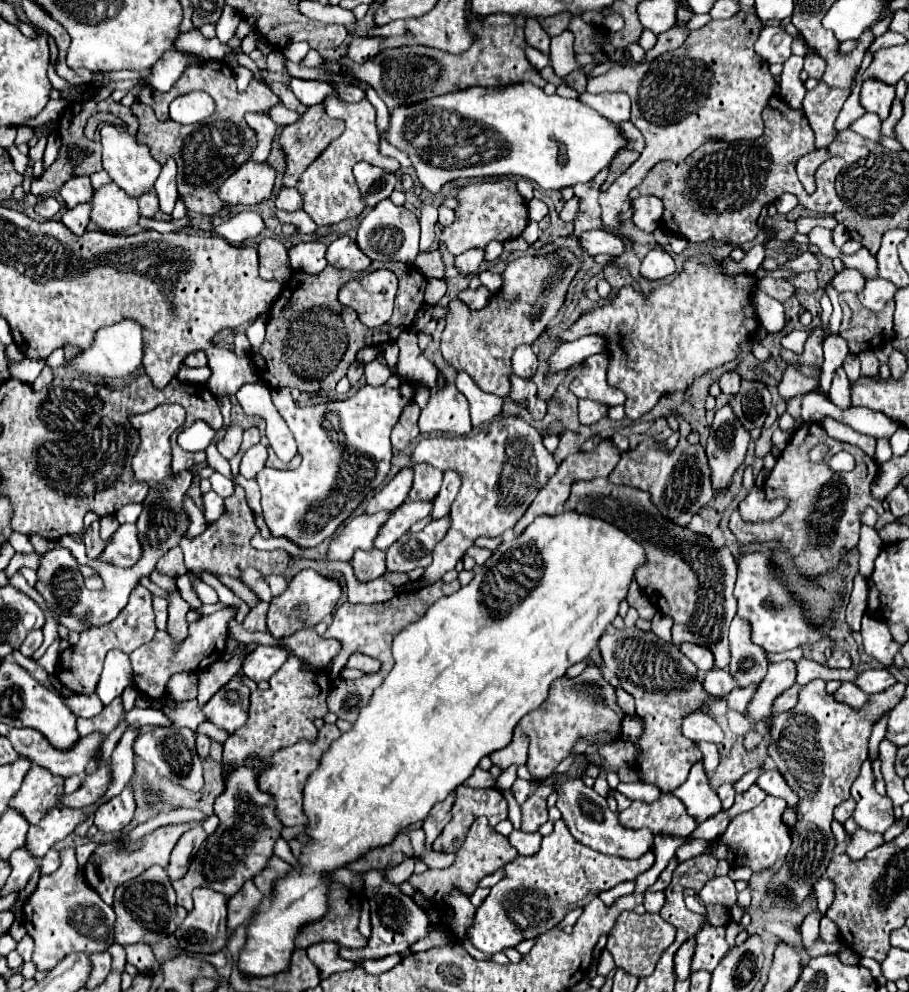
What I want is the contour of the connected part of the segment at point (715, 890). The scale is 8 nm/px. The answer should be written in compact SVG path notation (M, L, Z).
M716 876L706 882L704 890L700 890L704 904L720 904L724 908L732 908L736 902L736 886L728 876Z

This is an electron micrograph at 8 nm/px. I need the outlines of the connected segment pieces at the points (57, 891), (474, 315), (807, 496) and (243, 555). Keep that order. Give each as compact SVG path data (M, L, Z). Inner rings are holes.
M74 848L62 850L60 858L62 866L50 876L40 876L36 892L24 904L24 928L34 938L32 962L38 970L52 970L62 956L72 952L104 952L114 942L114 908L78 878Z
M558 248L542 256L522 256L512 260L500 274L502 288L492 294L490 302L482 310L470 310L462 300L452 298L440 344L444 360L452 368L468 372L480 390L502 398L510 396L512 352L522 344L532 346L534 340L542 336L550 320L556 318L562 308L568 286L580 266L582 260L578 260L578 256L568 248Z
M804 422L792 434L764 486L768 500L786 498L788 508L778 518L756 524L742 520L740 512L734 510L728 526L740 544L782 540L782 544L794 554L800 572L806 576L816 576L820 572L826 572L828 568L836 568L844 552L858 544L862 528L860 518L866 506L872 506L878 514L884 512L882 504L874 502L870 494L870 484L876 478L876 472L878 464L874 464L858 446L830 438L820 422ZM820 442L830 446L830 456L840 450L850 452L856 460L856 468L852 472L832 472L828 460L812 464L808 460L808 450Z
M234 484L234 494L224 498L224 514L208 524L208 528L204 530L204 534L196 536L194 540L186 540L186 542L180 542L180 548L184 552L184 560L186 560L186 568L194 574L202 574L202 572L208 572L212 576L222 576L222 574L228 574L228 576L234 576L236 580L242 580L242 572L246 568L256 568L262 578L268 580L268 576L272 574L284 574L288 570L288 564L292 560L290 554L286 554L284 550L272 550L272 552L266 552L266 550L256 550L252 548L250 540L260 534L260 528L256 526L256 518L254 518L254 512L248 508L246 504L246 492L242 486Z

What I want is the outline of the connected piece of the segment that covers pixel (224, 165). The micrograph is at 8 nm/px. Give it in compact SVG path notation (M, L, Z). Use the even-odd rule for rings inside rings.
M210 60L210 62L202 62L200 66L192 66L192 68L186 68L182 72L182 76L178 78L178 84L172 86L170 92L158 92L158 90L152 90L152 88L146 88L140 96L140 102L132 106L132 112L138 116L140 120L140 130L138 130L138 140L142 144L146 144L150 148L150 156L164 164L168 158L174 158L176 164L178 164L178 194L180 198L184 200L186 208L190 212L196 212L196 214L204 214L204 216L216 216L220 214L220 210L228 204L224 204L224 200L218 200L218 188L220 184L230 176L234 174L234 170L244 164L252 152L256 150L256 132L250 130L250 126L246 124L244 120L244 114L246 112L258 112L262 108L270 108L278 102L278 96L266 86L266 84L260 84L258 80L254 80L246 92L238 92L236 90L236 82L234 82L234 76L232 76L232 68L226 64L226 62L218 62L218 60ZM194 90L202 90L202 92L208 92L214 102L216 102L216 110L214 114L208 118L208 122L196 122L196 124L190 124L190 126L184 126L184 124L178 124L174 120L168 118L168 104L180 96L180 94L188 94L188 92L194 92Z

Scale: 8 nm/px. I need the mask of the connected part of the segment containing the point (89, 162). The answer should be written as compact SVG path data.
M106 98L106 100L102 100L102 102L84 102L84 104L72 104L70 108L68 108L68 112L66 112L66 120L62 122L62 126L60 126L60 130L58 130L58 134L60 134L60 140L62 140L62 148L60 148L60 152L58 152L58 158L56 158L56 162L50 166L50 168L46 168L44 170L44 174L42 176L32 176L32 194L34 196L44 196L44 194L54 194L54 192L58 192L62 186L64 186L64 182L68 182L70 178L74 178L74 176L90 176L90 174L94 174L94 172L100 172L102 170L102 160L100 158L92 158L92 150L88 152L88 138L84 136L84 126L86 126L86 120L94 114L94 112L112 112L112 114L116 114L118 118L122 118L126 124L128 124L128 132L132 130L132 112L128 114L128 110L130 108L126 108L126 106L122 106L120 102L114 102L112 98Z

